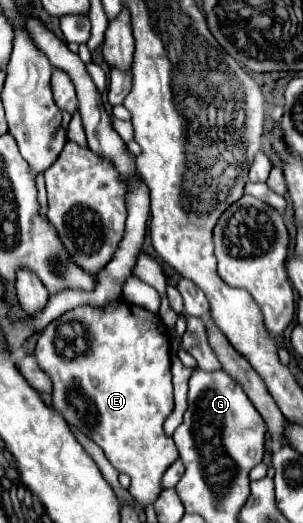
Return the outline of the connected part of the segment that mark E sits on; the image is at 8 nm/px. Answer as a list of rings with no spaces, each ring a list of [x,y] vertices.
[[[110,302],[106,304],[104,308],[96,308],[96,306],[80,306],[80,308],[74,308],[70,310],[68,314],[62,314],[60,318],[56,318],[54,322],[50,322],[42,332],[40,332],[40,338],[38,338],[38,344],[36,344],[36,350],[34,350],[34,356],[38,360],[38,366],[50,376],[52,380],[52,404],[54,408],[64,416],[66,422],[78,426],[90,440],[94,440],[106,454],[106,458],[112,462],[112,466],[118,470],[118,472],[126,472],[130,478],[132,478],[132,484],[130,484],[130,494],[134,500],[138,500],[138,504],[146,506],[146,504],[152,504],[160,492],[162,492],[162,476],[166,472],[166,468],[178,458],[178,450],[176,450],[176,444],[172,442],[170,436],[164,434],[162,430],[162,424],[164,420],[170,416],[170,412],[174,410],[174,398],[172,398],[172,376],[170,376],[170,336],[168,336],[168,330],[162,322],[162,318],[158,314],[152,314],[140,306],[132,306],[128,302]]]

